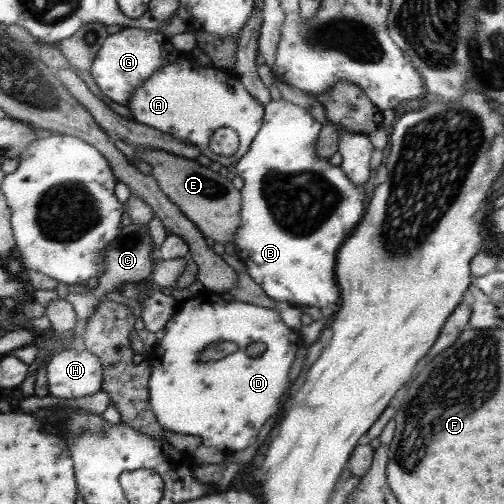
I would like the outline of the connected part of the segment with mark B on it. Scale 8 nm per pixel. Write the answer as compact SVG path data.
M272 100L268 106L264 107L265 114L262 118L261 127L259 128L256 138L250 145L250 150L244 153L244 156L236 163L236 173L243 178L244 186L241 189L241 219L238 230L235 232L236 254L246 265L246 272L254 279L254 282L262 288L268 297L274 302L283 301L293 304L304 304L307 307L315 308L319 311L329 304L339 303L341 299L340 287L337 283L335 268L338 248L342 246L344 240L355 229L355 226L363 220L366 208L364 201L367 199L363 192L362 184L355 186L353 182L344 174L344 171L338 165L329 163L329 159L322 158L316 152L316 141L321 131L321 124L312 118L311 114L305 108L296 106L286 100Z

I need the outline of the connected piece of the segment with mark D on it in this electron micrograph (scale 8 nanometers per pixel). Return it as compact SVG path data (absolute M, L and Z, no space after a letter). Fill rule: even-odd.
M206 292L179 303L177 312L163 330L166 334L162 340L155 342L148 356L152 368L148 383L150 408L155 412L161 427L180 434L198 436L202 438L203 446L236 456L238 452L242 454L242 450L250 450L252 444L260 438L260 432L264 432L268 418L278 412L280 396L289 386L290 369L296 352L305 346L301 332L288 328L274 309L235 300L227 303ZM216 340L236 342L238 350L218 362L200 362L200 352ZM252 342L266 344L262 356L250 358L246 354L246 346Z

